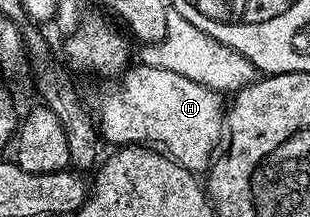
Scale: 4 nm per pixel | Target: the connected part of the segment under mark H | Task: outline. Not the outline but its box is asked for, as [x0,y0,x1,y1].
[98,65,226,173]

